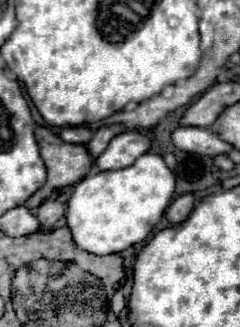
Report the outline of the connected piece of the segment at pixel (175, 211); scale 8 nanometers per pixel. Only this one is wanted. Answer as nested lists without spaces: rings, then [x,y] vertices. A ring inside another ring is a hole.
[[[193,194],[177,196],[173,204],[167,208],[167,220],[171,224],[181,224],[189,216],[191,210],[193,210]]]

